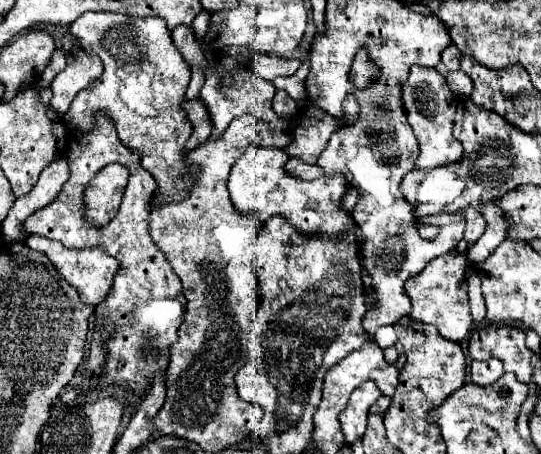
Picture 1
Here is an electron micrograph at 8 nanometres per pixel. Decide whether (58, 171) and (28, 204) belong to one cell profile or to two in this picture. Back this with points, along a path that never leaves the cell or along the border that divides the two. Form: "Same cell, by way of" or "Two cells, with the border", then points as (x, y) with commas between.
Same cell, by way of (46, 187)

